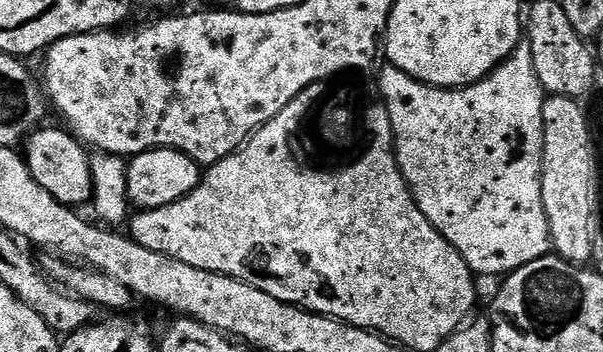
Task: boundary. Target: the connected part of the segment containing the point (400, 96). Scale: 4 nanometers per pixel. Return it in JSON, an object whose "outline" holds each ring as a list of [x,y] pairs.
{"outline":[[[527,41],[518,43],[512,55],[484,79],[480,79],[477,83],[470,83],[468,87],[456,89],[431,87],[427,83],[413,79],[395,66],[385,65],[385,68],[383,67],[380,68],[382,71],[379,95],[383,100],[384,107],[389,111],[389,120],[393,130],[393,150],[397,153],[397,164],[401,170],[401,176],[405,179],[405,184],[408,185],[413,200],[417,203],[417,208],[425,214],[427,221],[431,221],[431,225],[435,225],[437,232],[461,254],[463,261],[467,261],[467,265],[473,270],[474,276],[497,275],[496,277],[504,277],[509,272],[519,269],[539,257],[550,254],[549,222],[547,221],[547,209],[543,209],[543,185],[541,184],[541,166],[545,156],[543,107],[547,92],[541,86],[539,77],[535,73],[535,61],[531,53],[531,45]]]}

